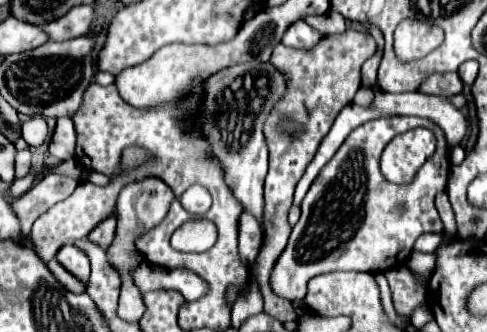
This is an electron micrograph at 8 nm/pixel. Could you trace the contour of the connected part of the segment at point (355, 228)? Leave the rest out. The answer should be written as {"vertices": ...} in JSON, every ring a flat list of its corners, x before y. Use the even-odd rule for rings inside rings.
{"vertices":[[391,116,355,128,303,198,301,218,293,226,289,244,277,260,277,268,273,268,273,292,287,300,301,300,305,298,307,282,313,276,333,270,377,274,407,264,419,236,443,232,435,196,447,188,449,172,451,160,445,134,429,118],[417,126,435,132,437,152,425,162,425,168,421,168,419,182,409,184,409,188,397,188,381,176,379,158,391,138]]}

